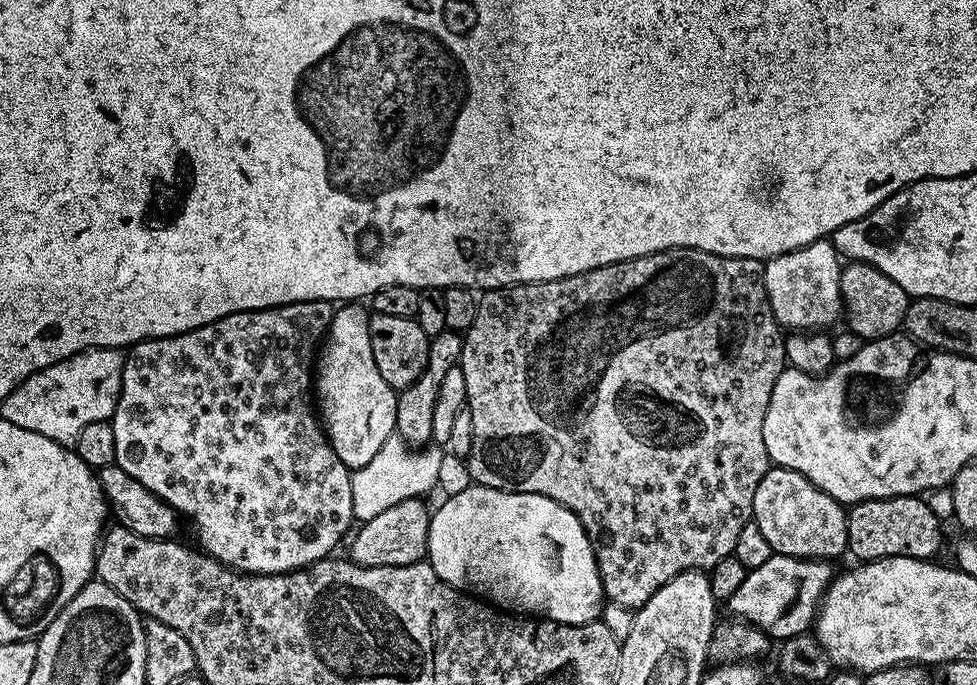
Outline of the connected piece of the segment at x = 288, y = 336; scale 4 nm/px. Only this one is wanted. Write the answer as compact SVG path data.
M307 300L306 302L294 302L293 304L283 304L281 308L260 308L256 312L235 312L226 318L218 318L218 322L210 322L201 328L195 328L189 332L183 332L181 336L163 336L157 340L142 340L138 344L131 345L127 349L124 357L124 369L122 370L122 386L120 387L120 397L116 403L116 409L110 421L114 430L114 454L118 466L122 466L122 470L126 474L130 474L130 478L138 478L138 482L142 482L142 486L151 488L158 494L158 498L162 498L171 506L181 517L184 516L188 520L192 520L192 524L196 527L196 536L200 539L199 547L207 552L209 556L220 560L230 568L236 569L238 572L248 572L251 575L258 574L282 574L283 572L296 572L299 568L307 568L308 565L318 562L319 560L331 557L332 552L340 544L340 539L344 535L349 535L350 529L354 524L354 502L352 501L352 472L338 458L338 454L334 454L334 450L330 446L327 436L324 435L323 427L318 419L317 413L314 411L314 361L318 356L318 349L321 347L322 341L327 333L330 322L332 321L333 305L326 300Z

